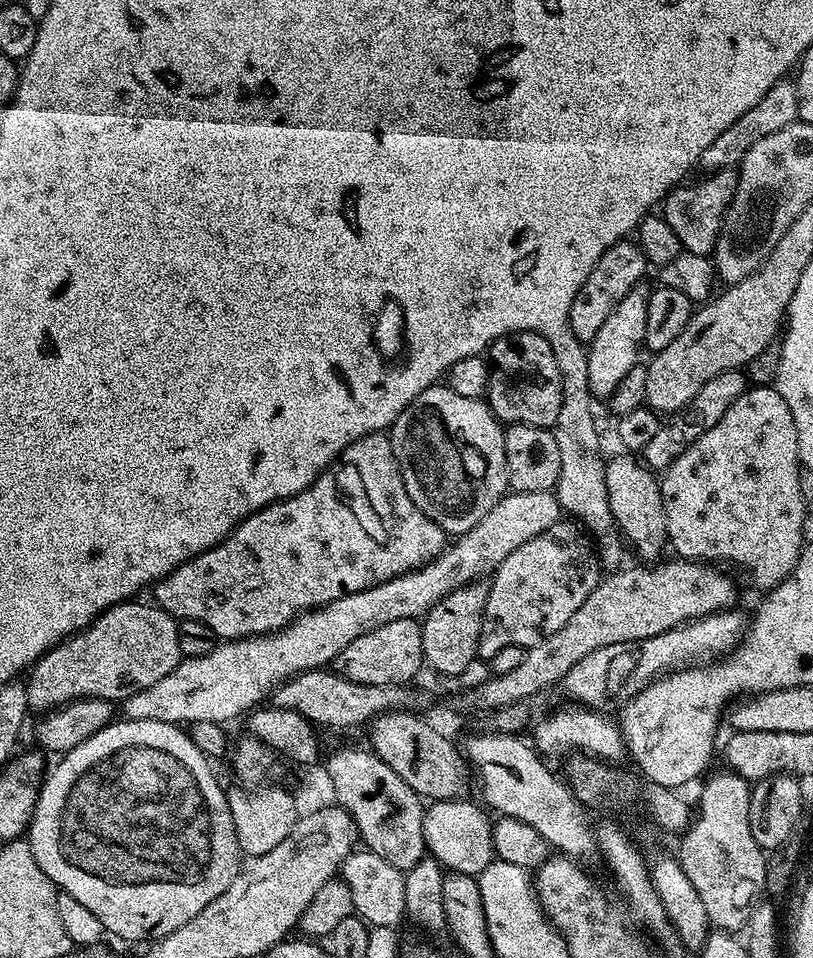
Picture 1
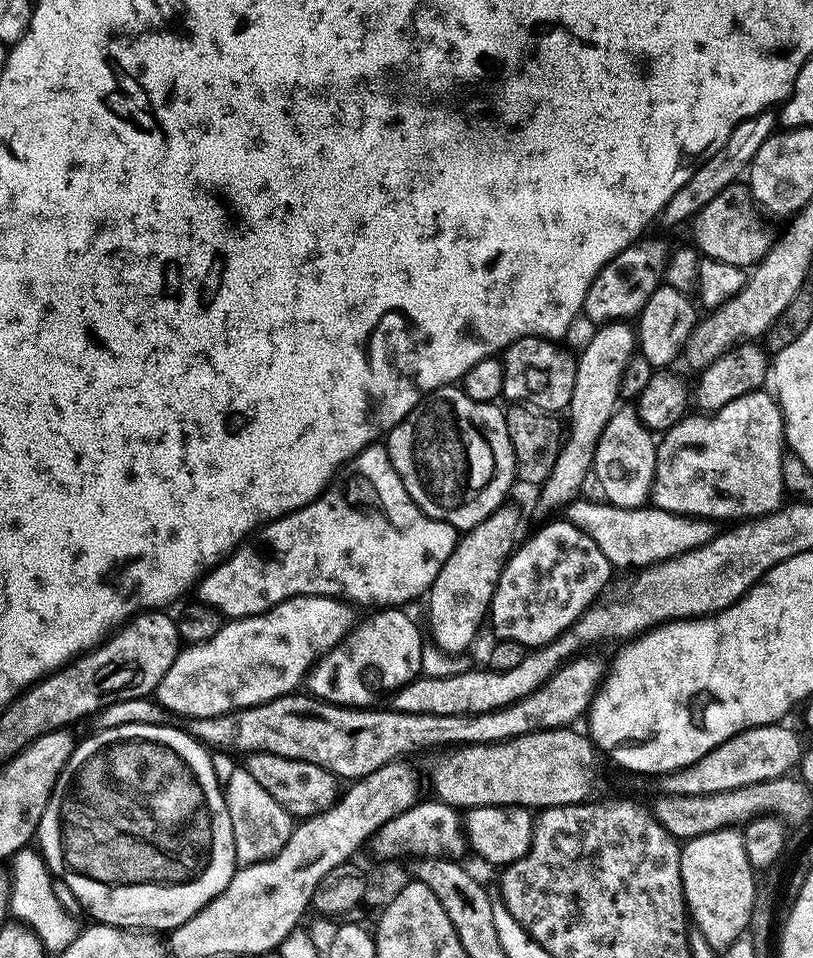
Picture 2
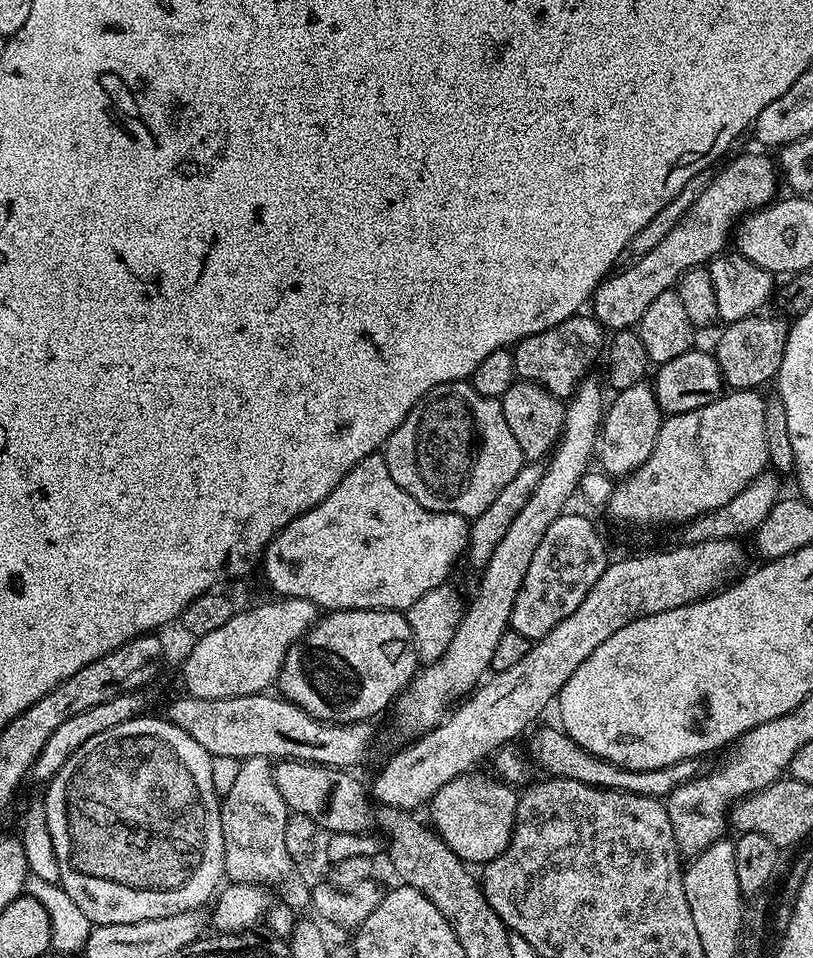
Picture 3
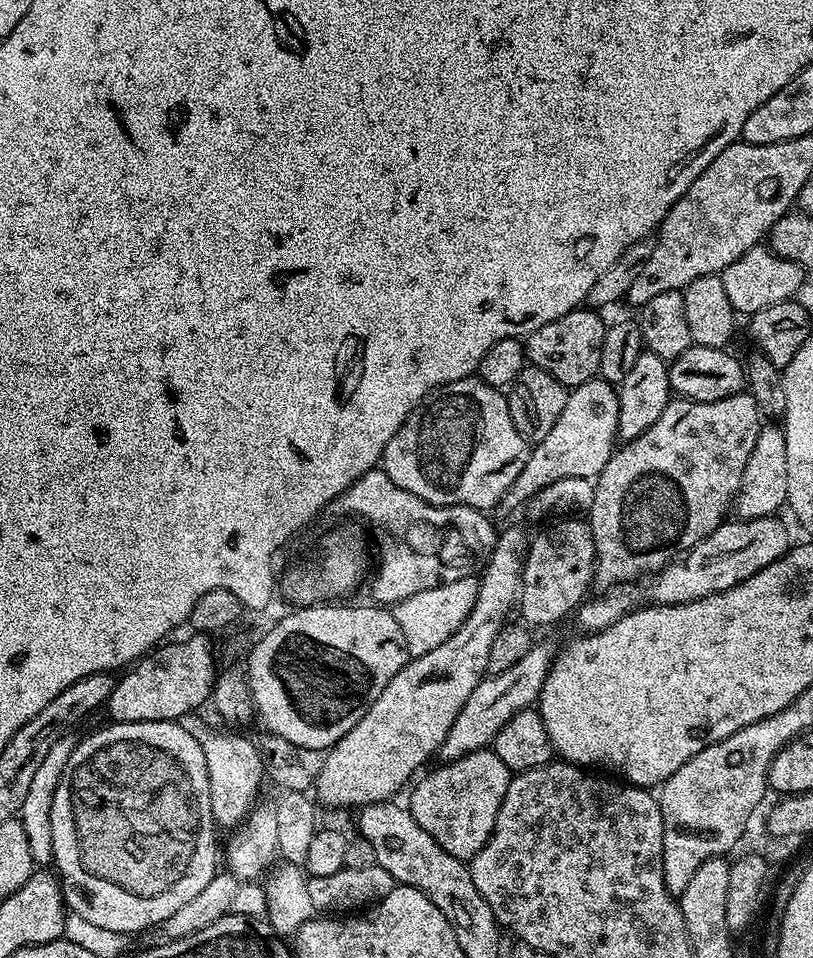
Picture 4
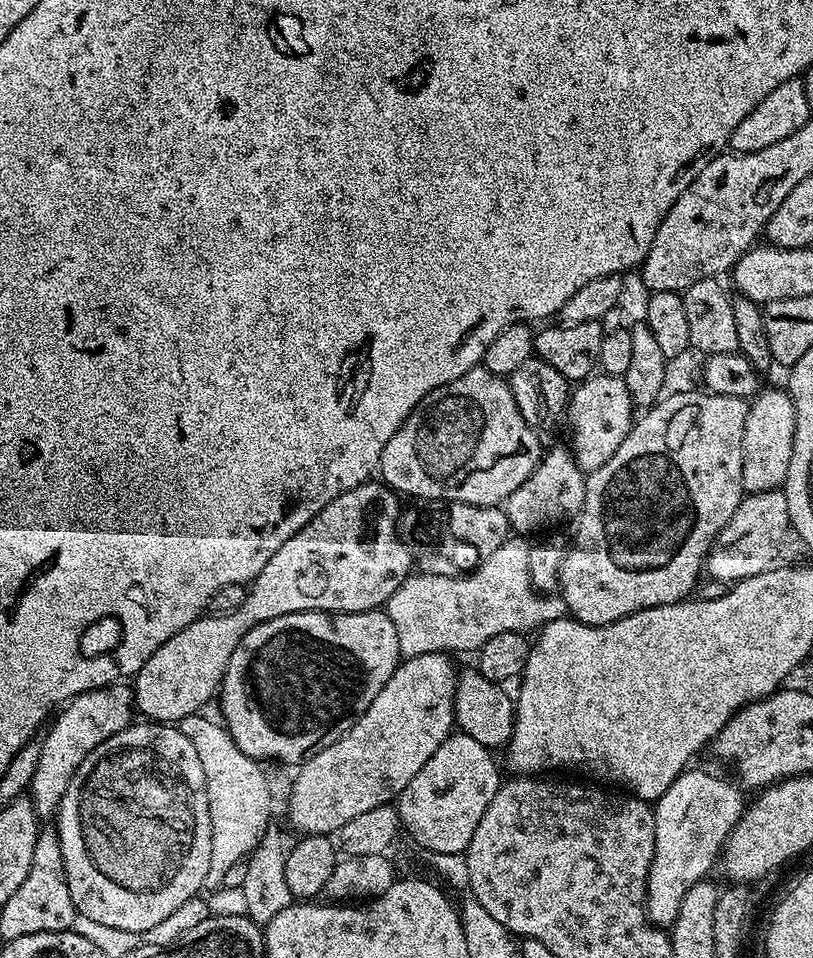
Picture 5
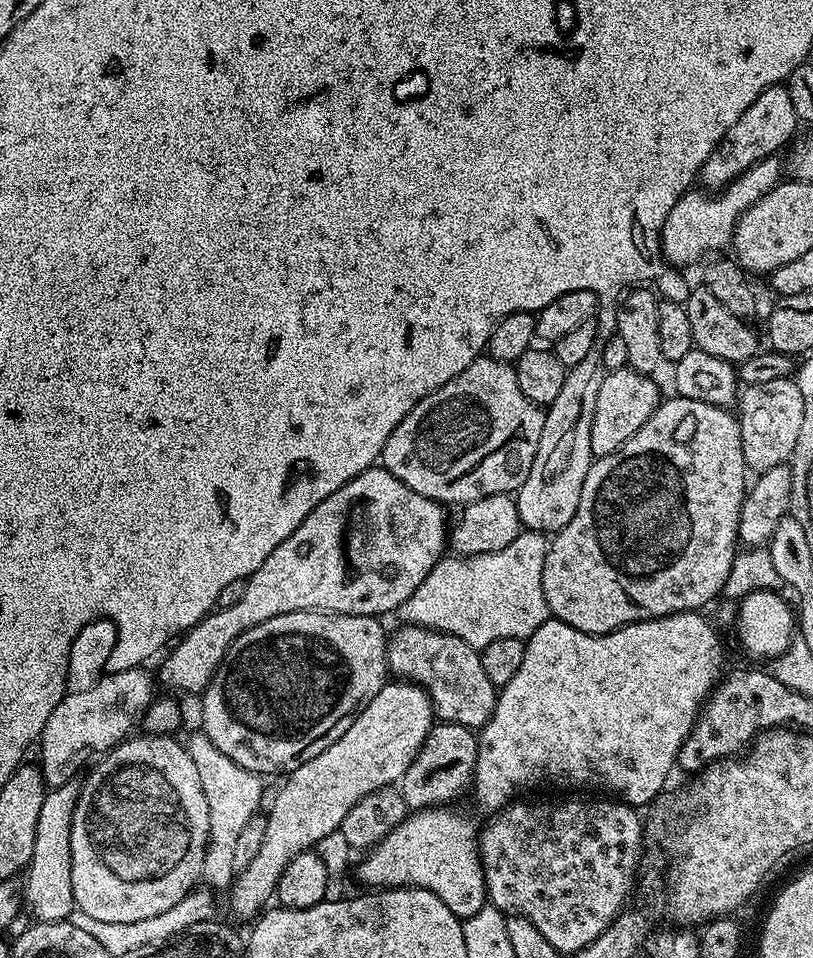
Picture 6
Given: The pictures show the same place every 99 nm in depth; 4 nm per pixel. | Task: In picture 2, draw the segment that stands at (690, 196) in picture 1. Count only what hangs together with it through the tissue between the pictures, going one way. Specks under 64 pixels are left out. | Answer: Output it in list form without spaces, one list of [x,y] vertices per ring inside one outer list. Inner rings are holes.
[[[737,182],[726,186],[722,194],[718,194],[702,210],[698,210],[690,221],[692,228],[691,243],[701,257],[730,262],[730,266],[748,270],[760,263],[774,243],[774,233],[760,221],[761,209],[756,199],[752,197],[752,190],[747,183]]]

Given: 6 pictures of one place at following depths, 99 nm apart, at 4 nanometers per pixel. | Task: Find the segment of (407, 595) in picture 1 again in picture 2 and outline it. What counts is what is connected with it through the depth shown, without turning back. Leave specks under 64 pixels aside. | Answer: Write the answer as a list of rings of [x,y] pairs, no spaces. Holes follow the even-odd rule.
[[[577,498],[563,509],[563,519],[578,529],[585,531],[598,544],[613,569],[632,568],[639,570],[686,554],[695,548],[706,546],[718,535],[718,528],[711,524],[711,519],[700,514],[667,512],[655,506],[643,508],[623,508],[607,502],[595,504],[592,500]],[[295,596],[278,602],[270,610],[257,616],[247,616],[241,620],[228,620],[221,623],[218,634],[201,644],[181,647],[174,658],[170,670],[162,674],[154,699],[164,707],[165,713],[184,716],[188,720],[214,718],[218,714],[233,712],[239,708],[249,708],[270,702],[279,696],[295,693],[296,688],[305,683],[308,669],[327,654],[334,645],[340,644],[344,637],[358,623],[357,609],[347,600],[336,596]]]

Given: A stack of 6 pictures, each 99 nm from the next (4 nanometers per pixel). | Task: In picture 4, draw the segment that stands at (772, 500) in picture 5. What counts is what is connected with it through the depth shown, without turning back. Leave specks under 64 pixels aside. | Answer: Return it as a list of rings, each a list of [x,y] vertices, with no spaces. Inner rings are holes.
[[[776,516],[753,520],[729,519],[697,542],[690,551],[673,560],[659,572],[652,573],[643,582],[629,582],[611,590],[601,591],[601,596],[585,599],[576,608],[574,619],[576,618],[581,633],[601,632],[606,630],[606,626],[614,626],[614,622],[618,622],[626,614],[637,612],[640,608],[658,604],[685,604],[703,596],[725,592],[785,556],[789,547],[788,528]]]

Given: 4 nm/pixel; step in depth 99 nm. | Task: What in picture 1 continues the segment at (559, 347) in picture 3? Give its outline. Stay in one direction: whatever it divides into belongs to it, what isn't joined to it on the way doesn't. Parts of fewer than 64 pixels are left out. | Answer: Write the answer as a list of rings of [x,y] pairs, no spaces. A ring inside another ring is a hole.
[[[511,332],[508,336],[492,341],[486,359],[488,361],[486,403],[497,420],[505,425],[529,424],[551,429],[558,418],[558,410],[562,410],[566,399],[566,377],[558,366],[556,355],[547,338],[541,336],[539,332]]]

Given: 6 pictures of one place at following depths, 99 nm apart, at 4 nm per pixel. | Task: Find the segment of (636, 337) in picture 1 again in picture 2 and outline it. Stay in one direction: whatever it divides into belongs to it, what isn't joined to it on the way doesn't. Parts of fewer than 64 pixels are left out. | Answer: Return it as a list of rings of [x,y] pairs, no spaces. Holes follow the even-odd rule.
[[[613,322],[602,324],[595,331],[596,333],[589,338],[588,345],[581,350],[580,356],[578,352],[578,355],[575,357],[574,394],[570,398],[566,409],[566,417],[568,416],[570,426],[568,428],[567,425],[566,439],[560,445],[558,460],[554,462],[554,470],[550,470],[550,478],[546,478],[546,482],[539,485],[538,488],[540,504],[544,508],[563,509],[581,495],[580,487],[583,486],[584,479],[589,479],[592,470],[592,459],[594,458],[594,450],[598,446],[598,438],[602,434],[602,430],[606,430],[606,422],[610,422],[610,418],[616,412],[622,400],[620,394],[622,370],[626,370],[630,358],[637,355],[638,352],[636,347],[636,330],[631,323]]]

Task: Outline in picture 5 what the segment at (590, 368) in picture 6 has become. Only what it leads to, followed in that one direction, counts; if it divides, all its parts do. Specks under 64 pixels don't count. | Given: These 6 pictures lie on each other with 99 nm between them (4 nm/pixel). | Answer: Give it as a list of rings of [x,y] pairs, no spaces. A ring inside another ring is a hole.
[[[558,446],[543,455],[535,471],[510,494],[502,507],[508,516],[508,526],[521,537],[532,538],[535,532],[550,528],[568,518],[573,519],[585,504],[585,473],[576,464],[575,455],[569,447]]]

